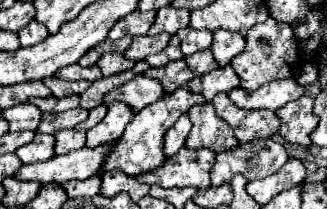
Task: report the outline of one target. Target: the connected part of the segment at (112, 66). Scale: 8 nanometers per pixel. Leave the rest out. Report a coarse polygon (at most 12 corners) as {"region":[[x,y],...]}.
{"region":[[104,53],[96,65],[104,77],[132,69],[122,53]]}

